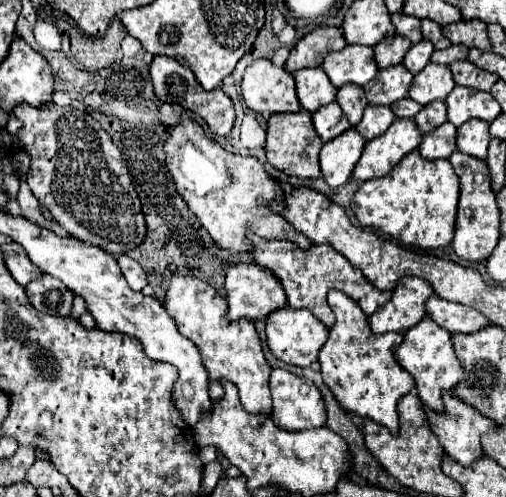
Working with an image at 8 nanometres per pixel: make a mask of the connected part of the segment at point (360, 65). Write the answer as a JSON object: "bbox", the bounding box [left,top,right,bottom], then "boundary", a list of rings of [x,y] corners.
{"bbox":[322,44,378,88],"boundary":[[[352,44],[344,46],[338,52],[328,54],[324,58],[322,68],[336,88],[340,88],[348,82],[364,86],[378,72],[372,48],[370,46],[352,46]]]}

